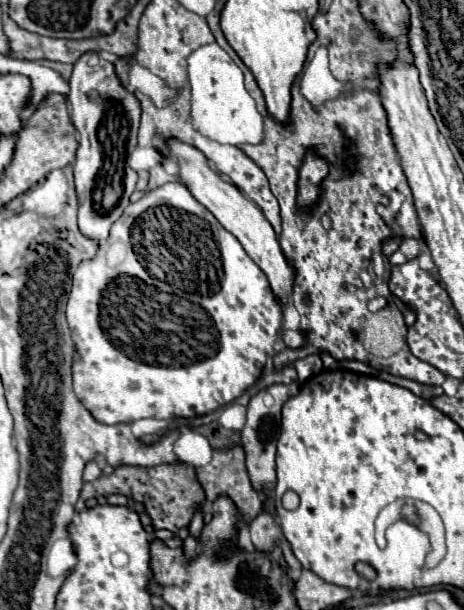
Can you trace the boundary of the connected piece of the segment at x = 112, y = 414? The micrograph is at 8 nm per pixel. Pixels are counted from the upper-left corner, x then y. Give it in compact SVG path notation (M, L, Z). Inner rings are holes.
M172 181L166 185L160 185L148 193L144 193L144 197L136 203L130 203L124 211L124 215L112 225L110 235L106 241L102 241L98 253L94 259L90 261L82 261L80 267L74 273L74 283L72 283L72 291L68 297L68 309L66 309L66 319L72 331L72 339L74 339L74 361L72 361L72 381L74 381L74 393L78 395L78 399L82 401L82 405L92 413L92 417L100 423L106 425L116 425L116 423L132 423L144 417L152 417L152 419L178 419L178 417L196 417L196 415L206 415L216 411L222 405L232 403L234 399L238 399L248 387L252 387L268 359L272 359L276 355L274 345L276 341L282 337L282 307L276 301L268 279L264 277L262 269L248 257L248 253L244 251L244 247L240 245L240 241L226 231L218 219L202 205L194 199L194 195L188 191L188 187L182 181ZM154 207L154 211L160 211L156 223L158 225L166 225L162 231L158 229L156 239L158 239L158 261L156 261L156 247L144 247L148 249L148 255L152 255L152 259L148 257L148 265L144 265L140 261L140 253L136 253L136 245L134 245L134 229L136 223L146 219L146 211L150 211Z

